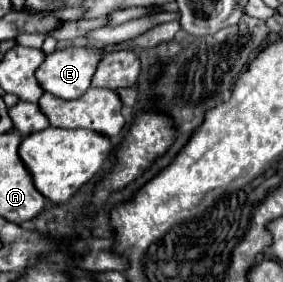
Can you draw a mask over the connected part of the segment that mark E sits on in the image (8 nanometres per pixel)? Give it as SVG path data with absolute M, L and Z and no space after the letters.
M67 47L47 55L35 75L41 81L41 87L55 97L77 99L89 89L91 77L101 59L103 49Z

